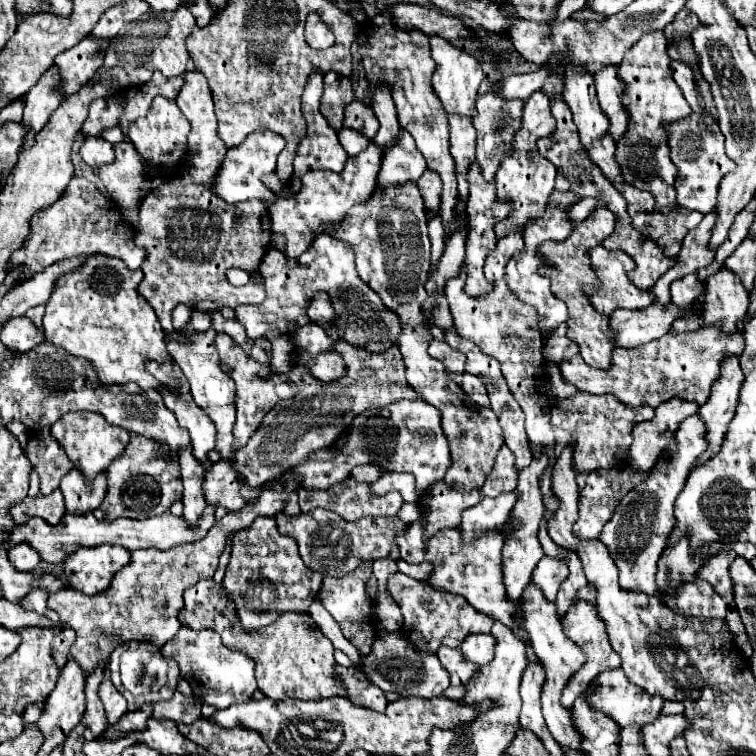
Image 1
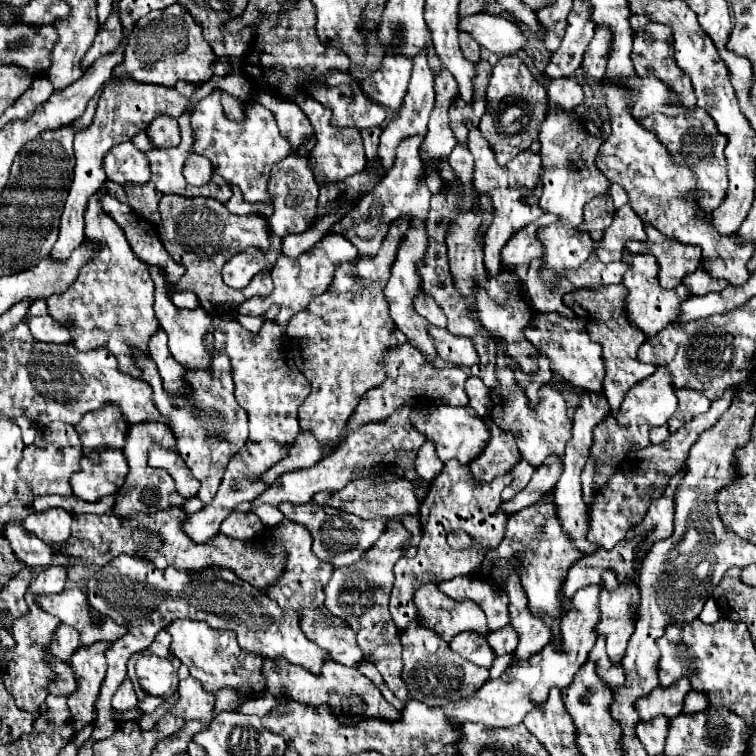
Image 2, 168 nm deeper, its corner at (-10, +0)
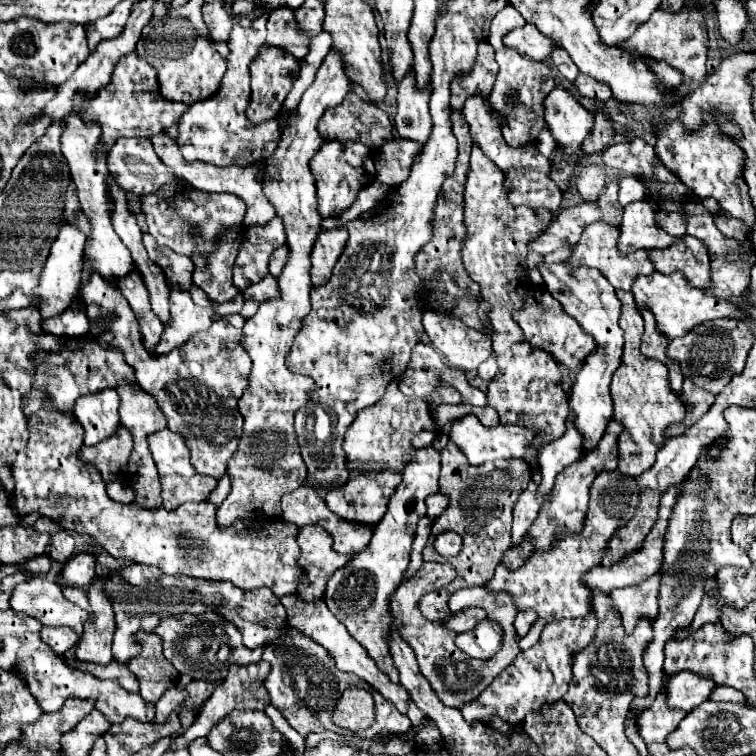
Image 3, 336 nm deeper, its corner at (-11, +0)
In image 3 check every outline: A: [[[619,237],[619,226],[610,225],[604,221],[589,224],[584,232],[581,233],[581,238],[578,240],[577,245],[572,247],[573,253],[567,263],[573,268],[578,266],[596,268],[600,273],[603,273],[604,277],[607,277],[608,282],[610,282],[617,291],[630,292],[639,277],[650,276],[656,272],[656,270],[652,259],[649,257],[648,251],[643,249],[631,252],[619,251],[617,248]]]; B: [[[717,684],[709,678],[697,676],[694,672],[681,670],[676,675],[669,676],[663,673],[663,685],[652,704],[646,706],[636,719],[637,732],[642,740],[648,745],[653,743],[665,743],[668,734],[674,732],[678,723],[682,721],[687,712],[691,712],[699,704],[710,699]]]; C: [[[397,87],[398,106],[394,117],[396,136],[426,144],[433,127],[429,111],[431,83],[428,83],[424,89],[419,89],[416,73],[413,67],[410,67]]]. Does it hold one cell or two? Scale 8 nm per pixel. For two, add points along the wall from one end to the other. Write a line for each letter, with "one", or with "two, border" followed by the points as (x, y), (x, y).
A: one
B: two, border (669, 676), (665, 684), (666, 702), (674, 707), (679, 707), (686, 713)
C: one

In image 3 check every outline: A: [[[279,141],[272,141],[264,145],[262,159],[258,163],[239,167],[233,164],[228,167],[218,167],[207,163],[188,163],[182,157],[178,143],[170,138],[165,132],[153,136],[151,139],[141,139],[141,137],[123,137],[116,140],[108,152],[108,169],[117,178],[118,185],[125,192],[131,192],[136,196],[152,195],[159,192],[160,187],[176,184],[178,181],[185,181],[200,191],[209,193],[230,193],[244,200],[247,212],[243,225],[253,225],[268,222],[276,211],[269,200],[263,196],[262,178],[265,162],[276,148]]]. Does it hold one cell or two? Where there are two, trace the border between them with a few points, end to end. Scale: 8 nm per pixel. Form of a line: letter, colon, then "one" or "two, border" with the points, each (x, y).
A: two, border (151, 139), (150, 143), (153, 150), (172, 170), (178, 180)

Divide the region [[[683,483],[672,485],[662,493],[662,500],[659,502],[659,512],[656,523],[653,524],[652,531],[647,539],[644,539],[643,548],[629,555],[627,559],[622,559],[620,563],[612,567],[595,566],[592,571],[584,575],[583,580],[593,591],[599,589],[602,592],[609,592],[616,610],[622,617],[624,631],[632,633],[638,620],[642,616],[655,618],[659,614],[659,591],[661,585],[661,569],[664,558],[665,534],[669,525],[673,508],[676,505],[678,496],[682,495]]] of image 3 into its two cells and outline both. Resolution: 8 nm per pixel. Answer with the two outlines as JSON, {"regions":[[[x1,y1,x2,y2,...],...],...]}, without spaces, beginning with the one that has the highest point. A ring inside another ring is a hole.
{"regions":[[[678,483,667,488,662,493,656,523,653,524,652,531,649,532,647,539,644,539,643,548,640,548,635,554,629,555,627,559,622,559,620,563,616,563,612,567,595,566,592,571,584,575,583,580,586,581,586,585,590,589,593,591,599,589,602,592,612,592,616,588,625,588,625,586,642,582,647,578,651,578,652,575,661,573,664,558,665,534,667,533,673,508,676,505,678,496,682,495,682,492,683,483]],[[661,573,609,592,616,610,622,617,624,631,632,633,642,616,651,619,658,616,660,585]]]}

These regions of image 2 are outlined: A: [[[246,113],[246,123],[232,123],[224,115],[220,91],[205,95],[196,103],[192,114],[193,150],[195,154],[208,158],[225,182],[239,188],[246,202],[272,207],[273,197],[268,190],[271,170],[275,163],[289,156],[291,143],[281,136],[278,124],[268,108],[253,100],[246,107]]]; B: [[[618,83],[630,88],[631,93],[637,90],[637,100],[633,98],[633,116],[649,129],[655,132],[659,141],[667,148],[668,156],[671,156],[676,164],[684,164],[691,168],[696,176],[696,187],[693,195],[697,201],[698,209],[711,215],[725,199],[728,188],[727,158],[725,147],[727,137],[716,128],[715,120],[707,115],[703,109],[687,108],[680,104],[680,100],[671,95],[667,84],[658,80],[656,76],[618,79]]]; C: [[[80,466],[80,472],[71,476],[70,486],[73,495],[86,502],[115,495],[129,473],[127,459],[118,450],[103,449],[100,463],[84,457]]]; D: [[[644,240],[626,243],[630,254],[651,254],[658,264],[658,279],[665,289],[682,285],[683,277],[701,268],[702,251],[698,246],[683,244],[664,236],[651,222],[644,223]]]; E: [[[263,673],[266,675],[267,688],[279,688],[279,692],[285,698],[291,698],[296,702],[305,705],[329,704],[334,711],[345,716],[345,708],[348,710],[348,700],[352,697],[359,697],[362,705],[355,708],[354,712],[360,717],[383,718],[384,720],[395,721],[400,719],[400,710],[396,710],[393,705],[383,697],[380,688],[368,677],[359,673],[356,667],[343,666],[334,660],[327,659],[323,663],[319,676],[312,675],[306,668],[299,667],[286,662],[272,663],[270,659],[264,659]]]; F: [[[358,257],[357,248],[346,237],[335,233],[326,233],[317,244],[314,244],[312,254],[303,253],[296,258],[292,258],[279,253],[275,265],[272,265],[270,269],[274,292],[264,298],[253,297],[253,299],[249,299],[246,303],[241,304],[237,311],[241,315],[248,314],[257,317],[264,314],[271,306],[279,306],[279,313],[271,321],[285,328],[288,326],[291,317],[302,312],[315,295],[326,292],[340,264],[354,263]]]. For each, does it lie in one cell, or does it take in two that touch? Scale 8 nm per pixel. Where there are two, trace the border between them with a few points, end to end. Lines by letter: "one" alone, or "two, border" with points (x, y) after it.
A: one
B: one
C: one
D: one
E: one
F: one

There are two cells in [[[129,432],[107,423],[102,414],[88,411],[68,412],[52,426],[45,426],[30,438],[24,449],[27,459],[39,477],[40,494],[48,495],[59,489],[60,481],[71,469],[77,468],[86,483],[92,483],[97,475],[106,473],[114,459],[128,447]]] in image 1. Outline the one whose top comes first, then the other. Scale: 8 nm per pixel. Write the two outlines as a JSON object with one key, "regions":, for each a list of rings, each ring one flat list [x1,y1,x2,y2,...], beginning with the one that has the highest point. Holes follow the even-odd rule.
{"regions":[[[88,411,68,412,58,422,50,426,50,433,58,440,74,468,81,472,86,483,92,483,97,475,106,473,114,459,123,454,129,442,129,432,107,423,102,414]],[[49,426,30,433,24,452,32,468,39,474,39,490,42,495,51,494,53,490,59,489,63,476,74,467,61,444,54,439,53,433,50,433]]]}

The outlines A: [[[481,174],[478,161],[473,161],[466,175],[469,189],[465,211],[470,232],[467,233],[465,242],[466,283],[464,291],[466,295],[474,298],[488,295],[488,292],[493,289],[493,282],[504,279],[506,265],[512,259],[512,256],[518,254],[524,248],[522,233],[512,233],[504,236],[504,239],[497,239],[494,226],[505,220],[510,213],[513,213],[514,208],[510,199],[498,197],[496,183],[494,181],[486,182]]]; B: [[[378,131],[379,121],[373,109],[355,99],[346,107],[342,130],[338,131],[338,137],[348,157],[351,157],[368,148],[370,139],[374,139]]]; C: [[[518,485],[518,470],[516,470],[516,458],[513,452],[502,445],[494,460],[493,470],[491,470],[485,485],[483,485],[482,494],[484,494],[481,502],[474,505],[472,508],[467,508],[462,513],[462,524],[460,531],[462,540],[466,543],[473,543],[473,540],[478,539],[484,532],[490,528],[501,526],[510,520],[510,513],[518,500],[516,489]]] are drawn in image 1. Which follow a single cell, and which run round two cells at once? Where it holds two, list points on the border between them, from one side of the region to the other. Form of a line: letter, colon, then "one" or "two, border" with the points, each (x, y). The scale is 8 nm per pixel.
A: two, border (498, 239), (483, 263), (484, 275), (492, 283)
B: two, border (342, 128), (354, 129), (369, 139)
C: two, border (515, 491), (503, 492), (496, 496), (484, 496)

